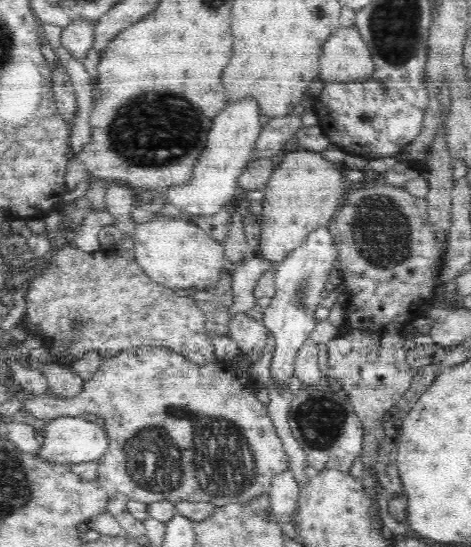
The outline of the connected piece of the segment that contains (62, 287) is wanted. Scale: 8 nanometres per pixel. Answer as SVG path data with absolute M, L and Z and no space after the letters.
M132 239L120 240L118 243L112 247L105 247L95 252L85 252L72 245L67 245L62 243L62 246L58 248L56 255L52 256L48 266L43 269L41 275L38 277L33 277L28 285L28 290L26 291L26 314L23 316L24 321L22 322L22 327L26 330L26 334L36 334L36 336L42 336L45 346L50 348L50 350L56 350L60 354L64 354L64 358L76 362L82 358L88 351L96 351L102 357L102 360L108 360L119 352L130 350L131 348L136 348L139 346L154 346L169 348L170 350L180 353L190 360L200 366L206 366L210 363L217 362L215 357L215 348L210 340L210 334L206 332L205 329L205 316L204 313L198 307L198 304L188 296L178 296L175 290L166 288L159 283L156 283L153 279L150 279L149 275L138 265L135 257L135 249Z

